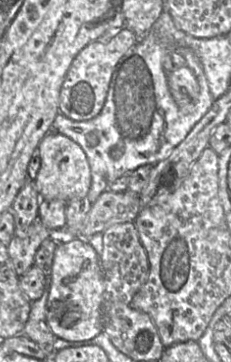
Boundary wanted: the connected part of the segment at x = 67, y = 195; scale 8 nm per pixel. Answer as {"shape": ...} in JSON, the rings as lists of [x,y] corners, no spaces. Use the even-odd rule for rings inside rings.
{"shape":[[[51,130],[39,142],[37,152],[40,168],[33,183],[41,199],[68,201],[87,196],[91,185],[91,170],[87,156],[79,144]]]}

